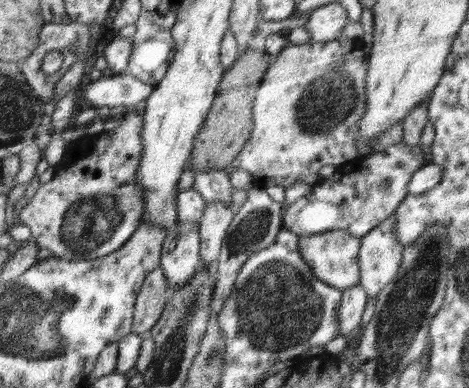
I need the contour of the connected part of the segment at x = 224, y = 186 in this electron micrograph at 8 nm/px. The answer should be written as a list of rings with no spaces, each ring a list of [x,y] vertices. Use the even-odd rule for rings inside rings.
[[[208,169],[196,173],[192,188],[202,194],[206,204],[221,201],[228,206],[233,206],[235,203],[232,198],[233,187],[224,169]]]

